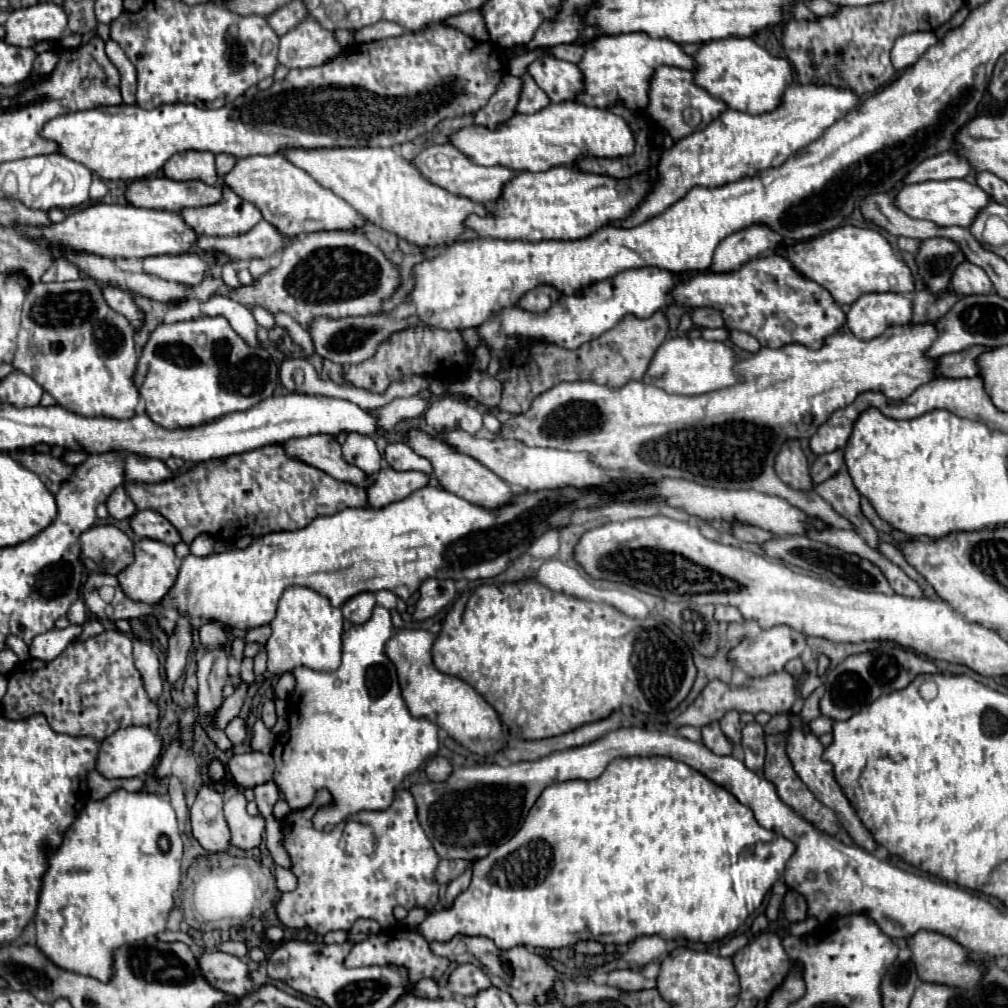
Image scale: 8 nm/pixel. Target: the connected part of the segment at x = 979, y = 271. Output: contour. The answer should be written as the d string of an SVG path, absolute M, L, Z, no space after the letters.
M960 263L950 279L950 289L954 289L958 295L986 295L992 291L992 281L988 279L986 271L974 263Z

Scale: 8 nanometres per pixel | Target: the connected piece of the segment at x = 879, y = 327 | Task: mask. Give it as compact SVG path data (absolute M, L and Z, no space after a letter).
M868 293L852 303L846 317L848 329L858 339L876 339L888 325L912 319L912 299L900 293Z

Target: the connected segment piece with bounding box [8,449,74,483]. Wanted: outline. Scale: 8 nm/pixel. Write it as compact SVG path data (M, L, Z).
M12 451L8 453L12 455L12 459L16 459L18 463L24 463L24 467L28 467L30 471L36 471L36 475L50 479L52 483L62 483L70 477L70 473L74 471L72 465L66 465L62 459L56 459L52 455L42 455L36 451Z

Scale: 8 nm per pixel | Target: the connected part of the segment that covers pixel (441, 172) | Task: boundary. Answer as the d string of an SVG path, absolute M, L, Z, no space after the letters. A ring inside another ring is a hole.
M446 143L446 145L428 145L416 159L414 165L422 171L422 175L426 179L430 179L432 183L440 185L442 189L468 197L476 203L484 203L484 205L494 205L500 195L504 185L516 175L514 169L504 167L504 165L492 165L492 167L484 167L484 165L476 165L468 159L468 155L464 155L462 151L458 151L454 145Z

